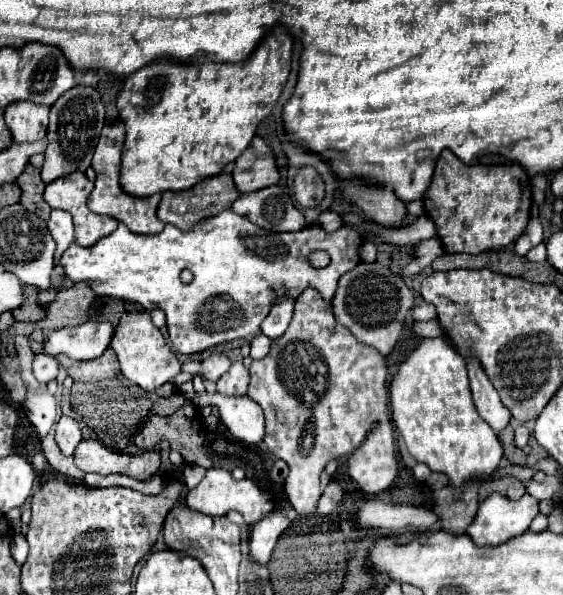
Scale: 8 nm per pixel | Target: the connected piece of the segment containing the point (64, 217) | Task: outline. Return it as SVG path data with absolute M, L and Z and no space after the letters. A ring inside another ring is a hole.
M53 210L47 226L49 226L49 232L51 232L55 244L57 244L55 262L59 264L59 258L63 256L63 252L65 252L65 250L73 244L73 240L75 240L75 236L73 236L73 220L69 218L69 212Z

